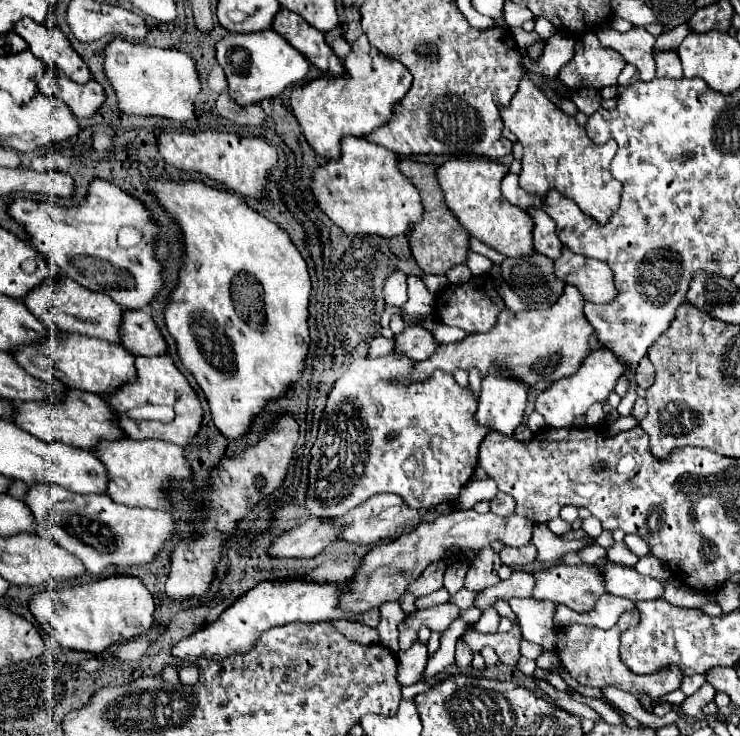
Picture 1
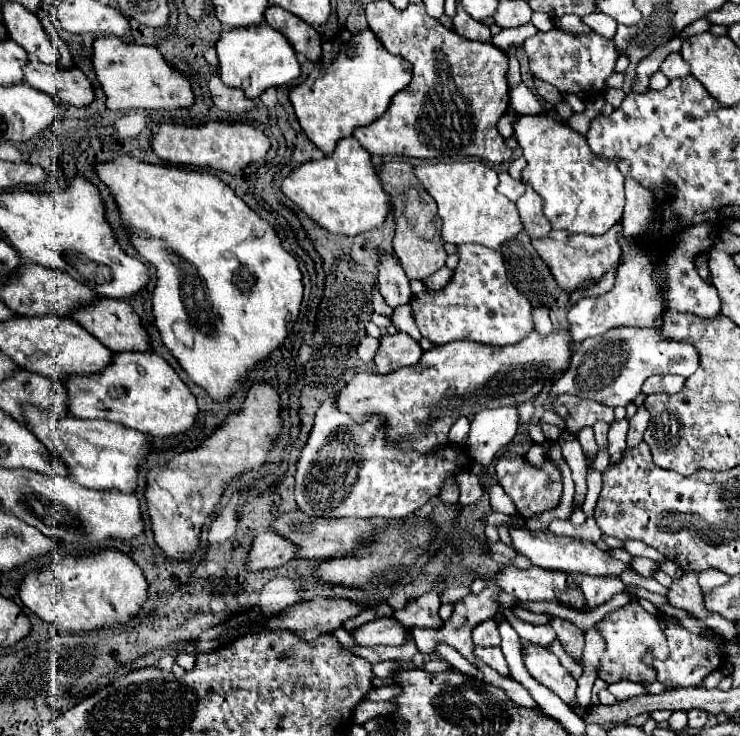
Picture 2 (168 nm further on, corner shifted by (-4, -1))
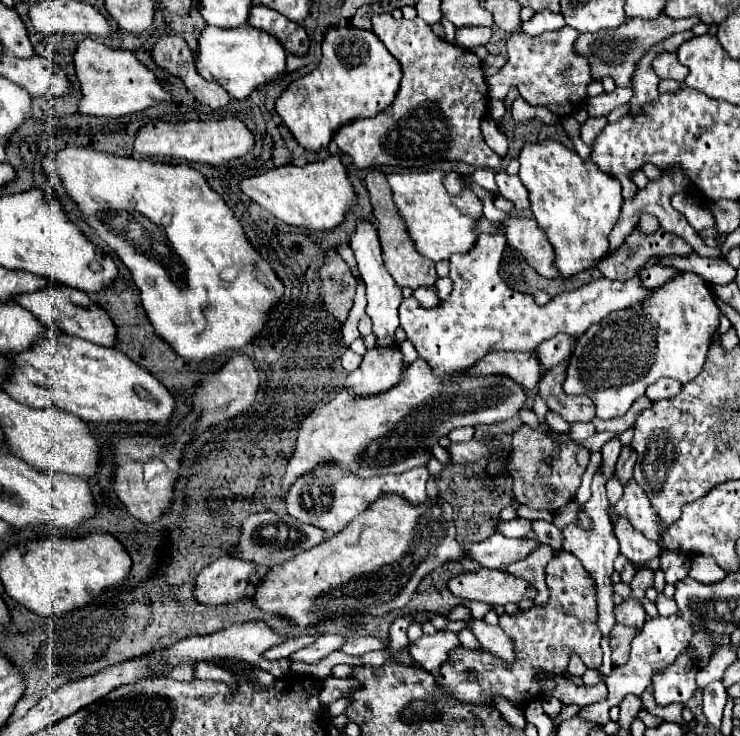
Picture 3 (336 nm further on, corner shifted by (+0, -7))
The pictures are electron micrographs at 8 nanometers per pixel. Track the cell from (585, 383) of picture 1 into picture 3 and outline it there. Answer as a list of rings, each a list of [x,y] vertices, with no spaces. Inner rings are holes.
[[[684,273],[666,283],[664,287],[658,287],[642,307],[644,309],[638,309],[638,313],[614,311],[600,323],[592,325],[578,339],[574,353],[568,361],[566,379],[562,383],[566,395],[588,395],[594,401],[596,417],[600,419],[624,415],[630,409],[630,405],[644,395],[646,387],[658,381],[660,377],[672,377],[680,383],[688,383],[702,371],[710,333],[714,331],[714,327],[718,327],[720,313],[710,289],[704,285],[704,279],[696,273]]]

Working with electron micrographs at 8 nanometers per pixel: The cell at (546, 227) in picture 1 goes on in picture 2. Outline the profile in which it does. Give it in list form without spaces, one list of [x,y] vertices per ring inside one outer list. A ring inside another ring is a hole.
[[[526,185],[526,191],[516,201],[516,207],[520,213],[522,225],[530,237],[544,237],[552,229],[542,213],[542,197],[530,185]]]

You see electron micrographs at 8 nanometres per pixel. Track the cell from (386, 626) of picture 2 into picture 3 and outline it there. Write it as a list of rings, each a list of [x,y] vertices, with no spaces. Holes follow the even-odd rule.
[[[324,635],[320,637],[316,643],[296,651],[294,655],[290,655],[290,661],[302,661],[302,663],[318,663],[320,659],[328,657],[332,651],[342,649],[342,643],[346,643],[344,635]]]

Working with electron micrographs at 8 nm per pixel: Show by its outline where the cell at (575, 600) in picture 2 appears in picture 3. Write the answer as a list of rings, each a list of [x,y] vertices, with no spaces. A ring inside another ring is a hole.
[[[560,551],[546,565],[546,585],[550,589],[550,599],[544,607],[532,607],[528,611],[518,611],[516,615],[500,615],[500,627],[516,645],[516,661],[512,665],[494,657],[488,651],[470,651],[458,647],[450,651],[448,661],[438,671],[438,685],[450,691],[456,699],[466,703],[490,705],[490,695],[504,695],[516,707],[524,707],[530,699],[540,697],[542,681],[536,675],[540,669],[562,675],[570,653],[578,653],[588,669],[598,669],[602,665],[600,631],[596,627],[596,597],[594,581],[588,571],[578,563],[578,557],[568,551]]]

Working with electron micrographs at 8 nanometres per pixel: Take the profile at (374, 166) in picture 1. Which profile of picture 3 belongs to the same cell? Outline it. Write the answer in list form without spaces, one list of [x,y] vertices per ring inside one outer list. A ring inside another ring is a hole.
[[[330,155],[322,161],[308,163],[304,167],[296,167],[292,163],[284,167],[270,169],[262,175],[244,179],[240,183],[242,191],[254,199],[260,207],[268,209],[274,217],[282,219],[288,225],[316,229],[316,231],[330,231],[344,223],[346,213],[358,205],[354,185],[348,177],[348,171],[342,163],[342,155]]]

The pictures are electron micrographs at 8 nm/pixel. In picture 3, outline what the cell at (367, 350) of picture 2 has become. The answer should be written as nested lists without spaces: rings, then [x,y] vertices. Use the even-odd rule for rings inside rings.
[[[346,349],[346,353],[342,355],[342,367],[346,371],[354,371],[354,369],[360,367],[360,363],[362,363],[362,355],[354,353],[352,349]]]

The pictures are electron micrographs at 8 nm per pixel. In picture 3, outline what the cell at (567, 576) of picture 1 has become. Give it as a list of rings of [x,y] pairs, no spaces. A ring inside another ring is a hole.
[[[486,567],[452,577],[448,581],[448,589],[458,597],[476,599],[490,605],[520,603],[536,597],[536,589],[526,579]]]

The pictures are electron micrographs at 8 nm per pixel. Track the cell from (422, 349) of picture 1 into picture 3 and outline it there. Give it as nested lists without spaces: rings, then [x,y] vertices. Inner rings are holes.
[[[400,345],[372,347],[366,351],[362,365],[346,379],[346,389],[352,395],[376,395],[394,387],[406,371]]]

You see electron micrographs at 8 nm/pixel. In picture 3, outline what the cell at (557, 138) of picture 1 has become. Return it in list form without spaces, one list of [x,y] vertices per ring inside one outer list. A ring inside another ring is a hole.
[[[526,143],[520,151],[520,179],[530,193],[532,213],[556,251],[562,277],[572,277],[596,265],[608,251],[608,233],[622,209],[620,181],[604,175],[592,161],[584,161],[562,143]]]

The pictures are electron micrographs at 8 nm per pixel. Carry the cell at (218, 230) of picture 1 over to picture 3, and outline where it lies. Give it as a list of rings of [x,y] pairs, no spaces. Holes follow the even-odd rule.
[[[66,147],[58,151],[54,163],[56,175],[66,185],[86,223],[132,271],[132,279],[142,293],[142,307],[154,333],[164,339],[178,357],[200,365],[204,361],[214,361],[218,355],[228,351],[240,351],[262,333],[268,313],[284,295],[284,283],[278,279],[272,265],[252,247],[242,223],[224,199],[208,185],[202,173],[186,163],[164,165],[136,161],[84,147]],[[226,267],[240,269],[236,279],[224,281],[220,277]]]

